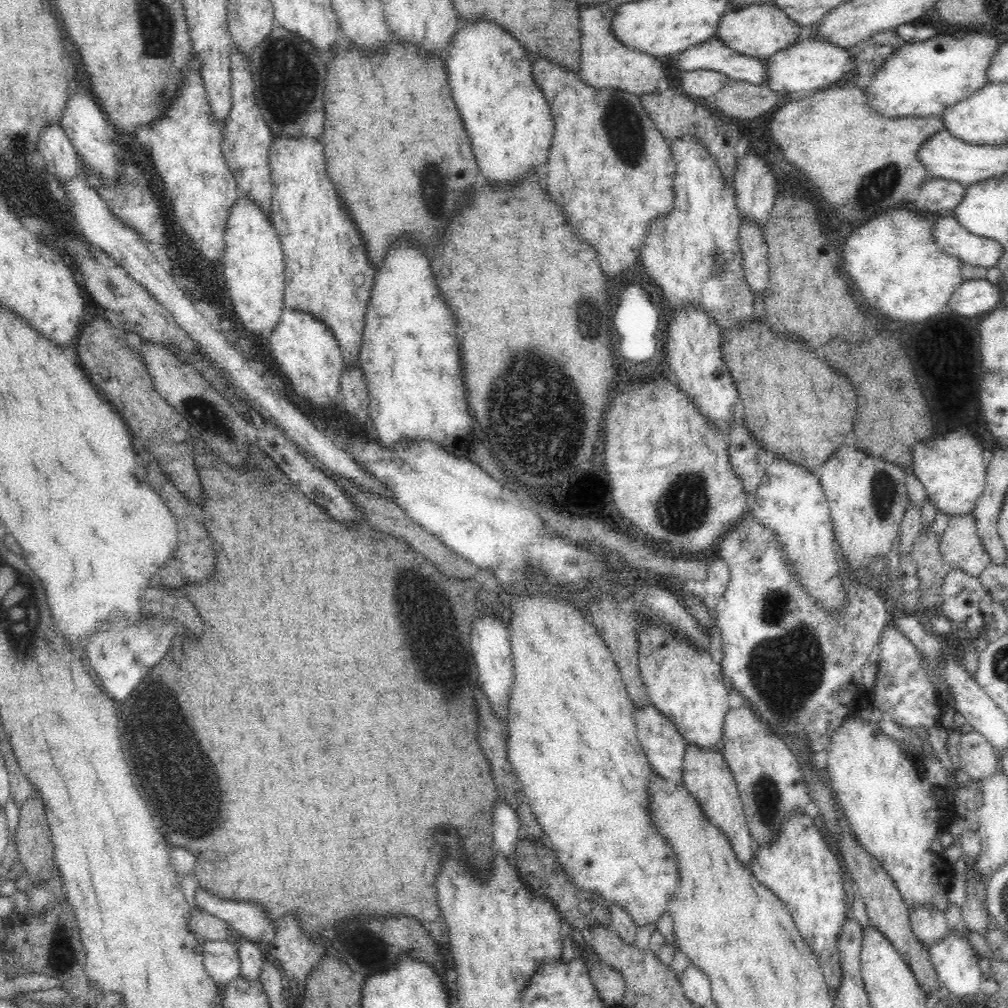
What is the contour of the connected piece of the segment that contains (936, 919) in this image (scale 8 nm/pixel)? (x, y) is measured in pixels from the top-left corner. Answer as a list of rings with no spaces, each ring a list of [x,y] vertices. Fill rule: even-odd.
[[[916,906],[909,910],[909,920],[914,937],[924,947],[930,948],[950,934],[951,929],[948,928],[944,915],[944,911],[936,908],[923,908],[923,906]]]

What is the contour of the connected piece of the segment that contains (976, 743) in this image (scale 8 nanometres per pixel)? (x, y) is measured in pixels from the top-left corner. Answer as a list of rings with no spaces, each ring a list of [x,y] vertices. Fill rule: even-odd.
[[[976,731],[962,733],[958,750],[961,770],[975,781],[981,782],[998,773],[1000,761],[997,750],[984,735]]]

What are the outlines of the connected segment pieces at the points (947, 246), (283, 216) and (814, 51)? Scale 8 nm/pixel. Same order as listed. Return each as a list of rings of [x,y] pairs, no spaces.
[[[950,216],[938,217],[932,223],[934,243],[948,255],[962,263],[972,264],[976,270],[996,266],[1002,256],[1002,245],[992,238],[976,236]]]
[[[273,138],[269,166],[273,182],[271,222],[273,223],[283,252],[285,306],[294,311],[310,313],[320,319],[334,333],[343,358],[345,371],[358,367],[362,346],[365,312],[374,286],[374,270],[368,262],[362,236],[352,218],[342,208],[336,190],[327,173],[323,143],[312,138]]]
[[[811,37],[796,41],[788,48],[779,50],[764,61],[766,65],[766,84],[774,93],[783,99],[791,92],[799,92],[805,96],[814,94],[830,84],[838,82],[850,68],[852,55],[848,49],[842,49],[832,43]]]

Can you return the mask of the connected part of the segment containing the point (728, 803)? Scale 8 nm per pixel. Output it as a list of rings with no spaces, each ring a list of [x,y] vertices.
[[[687,745],[682,780],[682,784],[688,789],[688,793],[700,805],[704,817],[716,829],[722,831],[728,837],[732,850],[736,853],[736,857],[738,857],[740,863],[744,867],[749,868],[756,848],[754,847],[753,838],[750,836],[747,818],[734,775],[729,770],[722,752],[711,752],[694,745]]]

